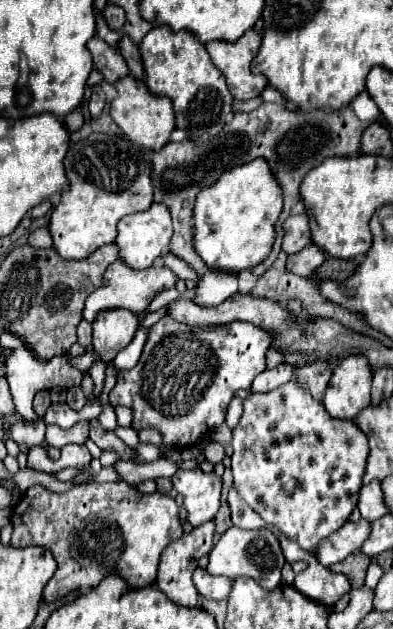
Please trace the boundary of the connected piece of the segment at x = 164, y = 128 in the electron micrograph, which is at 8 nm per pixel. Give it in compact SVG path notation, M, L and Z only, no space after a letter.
M126 76L122 80L118 80L118 84L114 84L116 88L116 98L110 102L110 114L116 120L116 124L120 126L120 130L136 144L140 144L142 148L150 148L154 152L158 152L160 148L164 148L164 144L170 140L170 134L174 130L174 110L172 110L172 102L168 98L162 96L154 96L148 92L144 80L138 80L134 76Z

